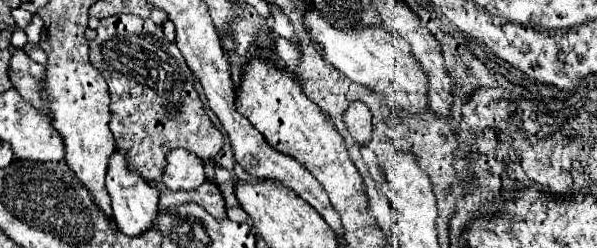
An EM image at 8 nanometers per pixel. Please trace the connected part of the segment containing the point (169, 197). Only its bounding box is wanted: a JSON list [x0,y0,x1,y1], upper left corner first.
[152,182,186,212]

